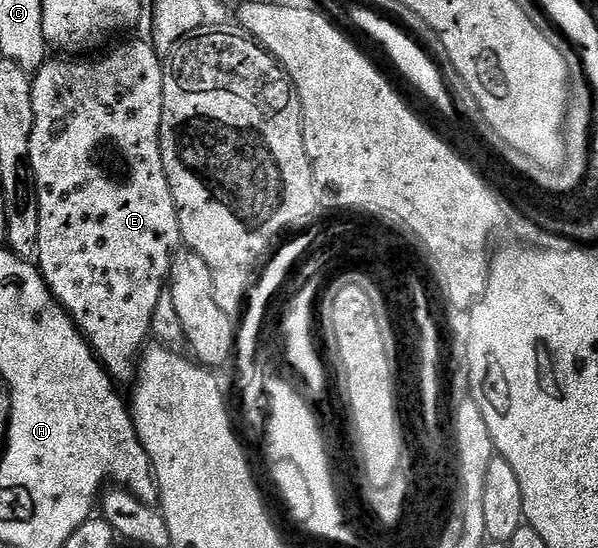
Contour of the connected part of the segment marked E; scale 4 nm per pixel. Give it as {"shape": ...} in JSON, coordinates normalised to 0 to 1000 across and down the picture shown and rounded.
{"shape":[[[247,71],[222,73],[217,80],[202,80],[191,95],[182,95],[177,102],[169,102],[164,109],[135,109],[142,106],[102,106],[109,109],[90,109],[82,106],[75,111],[67,126],[55,139],[55,192],[59,193],[59,230],[52,237],[52,296],[48,301],[55,305],[55,323],[62,334],[62,352],[65,354],[65,442],[62,443],[62,464],[59,480],[69,491],[69,505],[79,515],[79,522],[85,529],[85,536],[102,555],[104,562],[115,578],[125,588],[125,595],[135,604],[135,611],[149,624],[151,635],[162,650],[162,655],[176,666],[176,677],[191,690],[201,686],[224,684],[226,673],[232,662],[232,651],[237,648],[239,637],[244,633],[246,622],[254,608],[254,588],[259,580],[259,558],[266,558],[266,547],[279,526],[283,509],[283,495],[289,484],[289,471],[296,465],[304,451],[303,414],[299,412],[299,398],[296,396],[296,378],[289,367],[286,354],[286,339],[279,332],[279,318],[273,310],[273,281],[269,279],[269,224],[273,223],[273,150],[276,148],[276,124],[273,122],[271,104],[258,88]]]}

